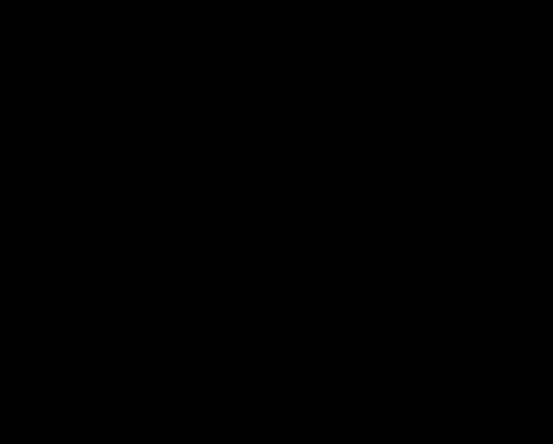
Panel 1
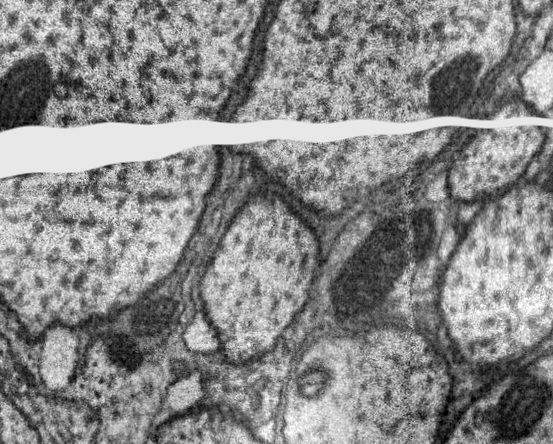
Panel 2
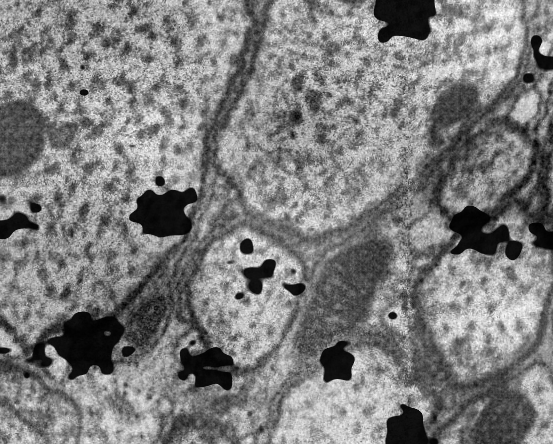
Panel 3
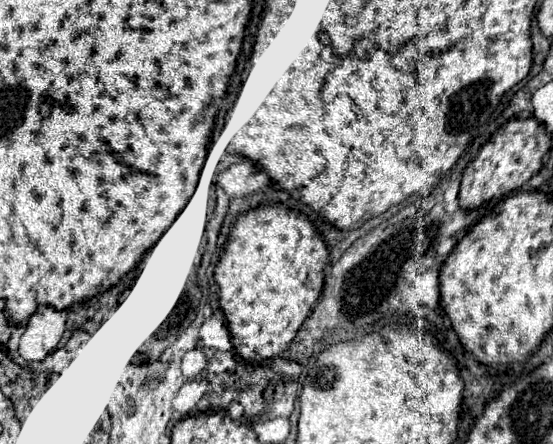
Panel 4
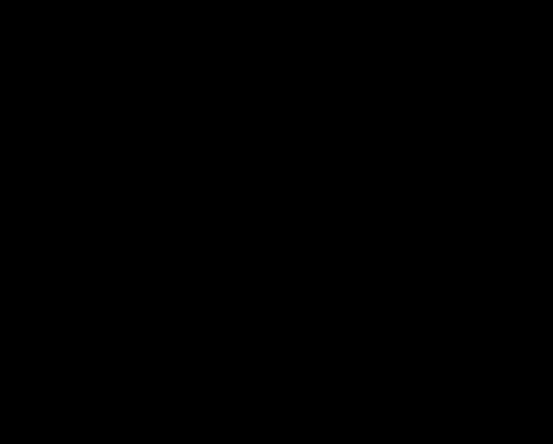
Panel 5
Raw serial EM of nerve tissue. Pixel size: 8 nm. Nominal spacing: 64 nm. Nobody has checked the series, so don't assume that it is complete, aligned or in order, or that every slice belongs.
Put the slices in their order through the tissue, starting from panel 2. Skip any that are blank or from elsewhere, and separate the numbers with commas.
2, 4, 3

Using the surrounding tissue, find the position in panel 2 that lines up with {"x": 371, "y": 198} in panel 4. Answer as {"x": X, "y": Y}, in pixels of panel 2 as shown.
{"x": 348, "y": 187}

